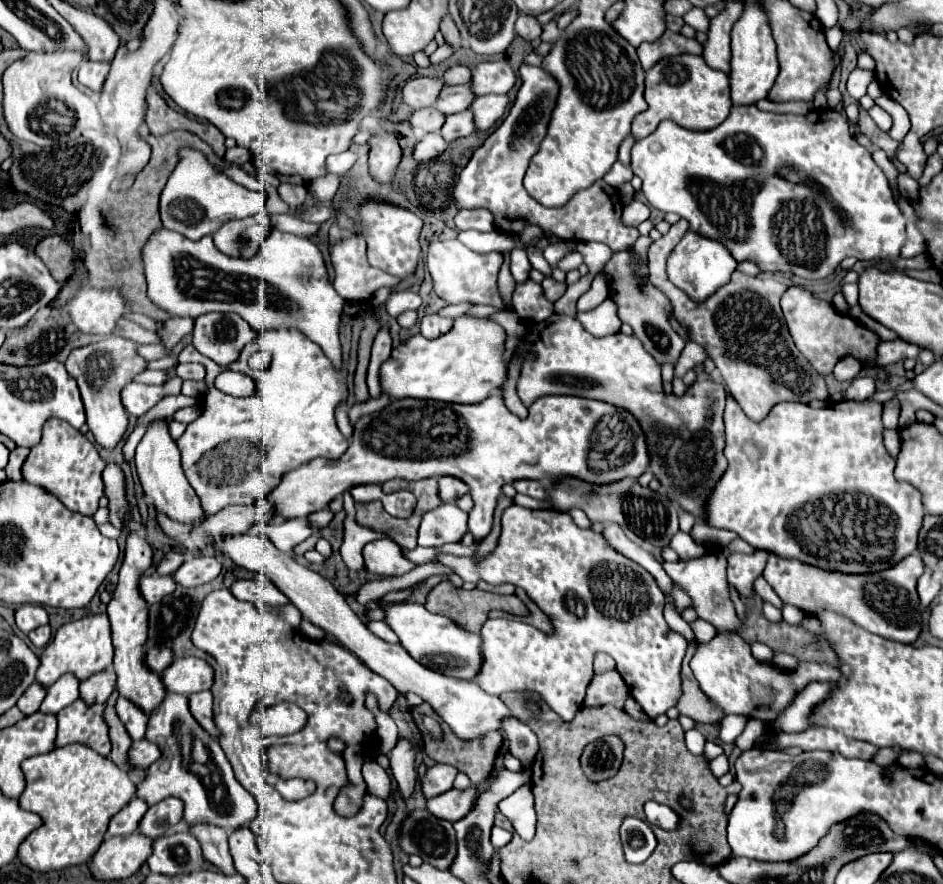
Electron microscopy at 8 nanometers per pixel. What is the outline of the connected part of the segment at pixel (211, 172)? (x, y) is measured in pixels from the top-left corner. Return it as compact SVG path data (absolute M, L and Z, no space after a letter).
M183 147L179 149L177 155L179 155L179 161L167 179L167 185L163 187L161 201L159 201L163 227L177 231L195 241L215 233L223 223L231 219L243 219L263 209L265 205L263 193L237 185L235 181L219 173L201 151Z

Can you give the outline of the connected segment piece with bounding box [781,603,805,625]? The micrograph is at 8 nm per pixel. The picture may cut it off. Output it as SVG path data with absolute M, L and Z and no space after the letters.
M783 605L781 607L781 611L783 611L783 619L787 621L787 623L791 623L791 625L795 625L795 623L801 623L803 621L803 613L799 611L799 609L795 609L795 607L791 607L791 605Z

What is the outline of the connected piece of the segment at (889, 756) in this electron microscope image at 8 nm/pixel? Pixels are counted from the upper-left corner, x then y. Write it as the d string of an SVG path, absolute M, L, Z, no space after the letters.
M881 748L875 757L873 757L873 761L879 765L887 766L893 762L896 762L898 757L902 753L909 752L909 750L897 750L894 751L894 748Z

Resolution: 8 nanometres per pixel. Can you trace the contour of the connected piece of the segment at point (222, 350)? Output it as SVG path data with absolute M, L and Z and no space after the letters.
M205 313L205 315L199 315L195 319L195 327L193 327L193 345L195 345L195 349L201 355L213 359L221 367L233 363L239 357L241 349L249 341L253 341L255 337L257 337L257 333L237 313L227 313L227 315L223 315L223 313Z

